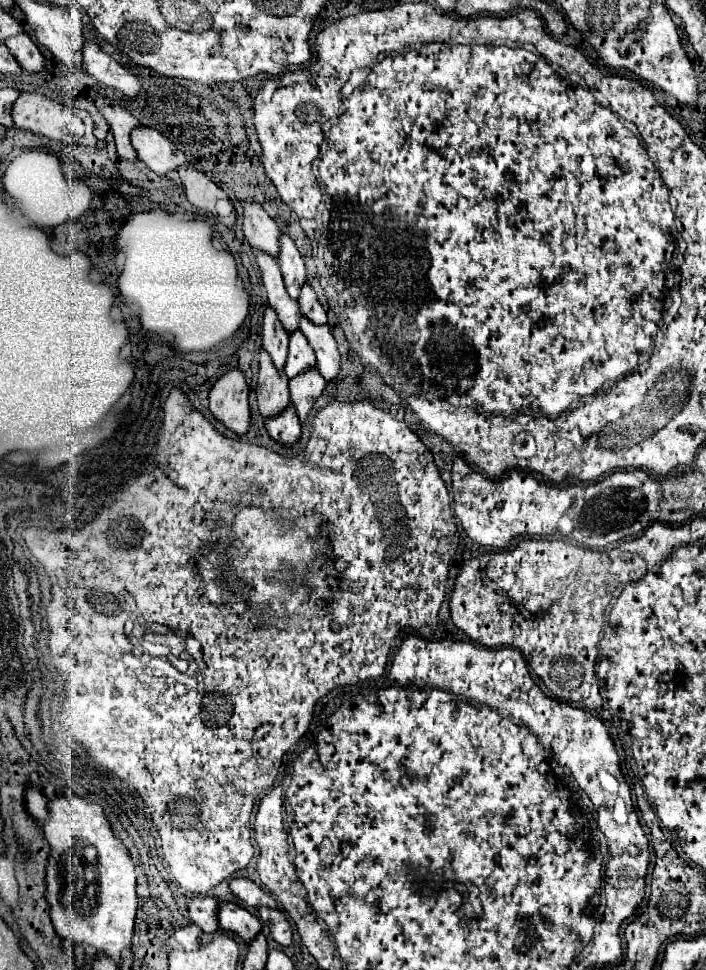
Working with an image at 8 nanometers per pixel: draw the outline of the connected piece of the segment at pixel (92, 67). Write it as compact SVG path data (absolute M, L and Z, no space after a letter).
M84 42L84 68L100 86L104 84L120 90L128 98L136 98L142 90L140 80L108 54L104 54L94 42Z

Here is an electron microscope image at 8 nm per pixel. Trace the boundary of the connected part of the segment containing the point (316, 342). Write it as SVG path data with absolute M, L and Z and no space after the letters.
M302 318L300 332L308 338L308 342L312 344L312 348L316 352L318 372L328 382L338 380L338 374L340 374L340 368L342 368L342 356L338 352L338 344L332 336L332 330L328 326L316 326L316 324Z

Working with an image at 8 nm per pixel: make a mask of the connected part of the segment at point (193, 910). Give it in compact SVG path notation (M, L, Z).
M202 896L202 898L190 898L188 900L188 912L192 922L196 922L204 932L216 934L220 930L218 926L218 900L212 896Z

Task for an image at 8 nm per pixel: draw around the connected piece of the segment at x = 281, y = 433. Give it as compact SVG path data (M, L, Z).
M290 404L290 408L288 408L288 412L282 412L282 416L278 416L276 420L266 420L266 430L268 430L270 438L276 440L280 446L292 446L292 444L296 444L296 442L300 440L302 428L300 428L300 420L298 420L296 410L292 408L292 404Z

